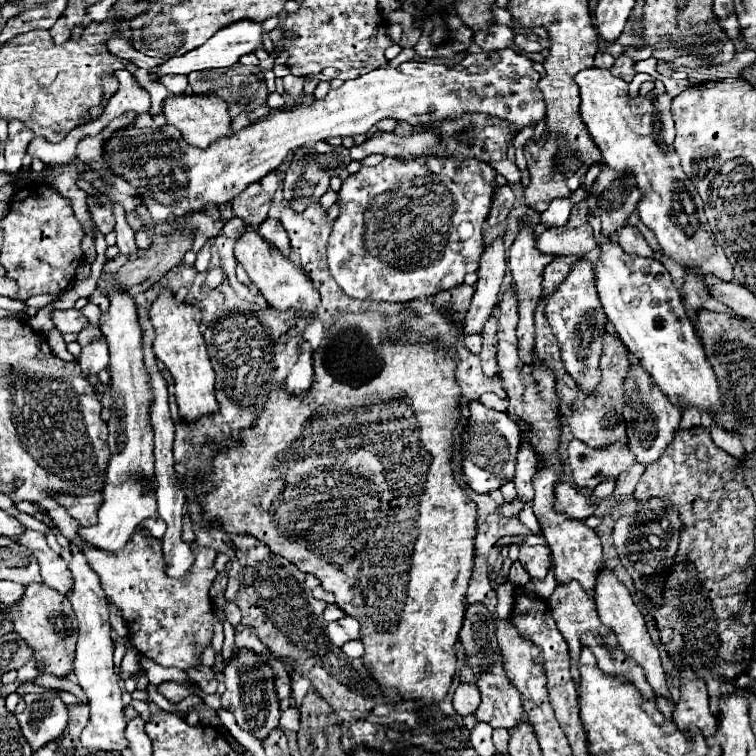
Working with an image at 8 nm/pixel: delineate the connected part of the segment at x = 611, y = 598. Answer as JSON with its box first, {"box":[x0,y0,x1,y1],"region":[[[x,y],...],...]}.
{"box":[595,569,671,699],"region":[[[603,569],[603,573],[599,575],[599,581],[595,585],[595,603],[597,603],[597,613],[599,613],[601,623],[607,625],[617,635],[617,641],[619,641],[619,647],[623,649],[623,653],[629,659],[635,659],[643,667],[643,671],[647,675],[647,683],[653,687],[655,695],[671,699],[671,693],[669,693],[667,681],[665,681],[665,673],[663,673],[663,667],[661,667],[659,651],[657,651],[657,647],[653,645],[653,641],[647,633],[643,615],[637,609],[637,605],[633,603],[627,587],[609,569]]]}

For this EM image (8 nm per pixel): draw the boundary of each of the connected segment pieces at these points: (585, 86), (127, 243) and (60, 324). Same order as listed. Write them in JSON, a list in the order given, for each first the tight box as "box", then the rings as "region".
[{"box":[575,69,733,311],"region":[[[585,69],[579,75],[575,75],[575,83],[581,89],[581,117],[589,129],[589,135],[593,137],[595,145],[603,153],[603,163],[615,171],[629,171],[635,181],[637,189],[641,191],[641,199],[637,203],[637,213],[641,221],[655,233],[661,253],[669,259],[673,259],[677,265],[683,267],[685,277],[681,285],[683,303],[687,309],[701,311],[703,303],[709,299],[709,289],[705,285],[705,277],[713,275],[721,281],[733,281],[733,267],[729,259],[725,257],[719,243],[715,243],[715,237],[711,235],[711,229],[707,227],[707,217],[703,213],[703,201],[697,193],[697,187],[691,183],[691,179],[685,175],[679,163],[679,155],[673,149],[675,139],[675,125],[671,117],[671,95],[665,91],[657,97],[651,93],[647,95],[629,95],[629,83],[623,79],[617,79],[607,69]]]},{"box":[115,205,137,261],"region":[[[115,205],[115,219],[117,219],[117,225],[115,225],[115,233],[117,233],[117,247],[121,251],[123,257],[127,257],[127,261],[131,259],[137,259],[137,245],[135,245],[135,231],[127,225],[125,221],[125,211],[121,205]]]},{"box":[51,309,89,333],"region":[[[55,309],[51,311],[51,319],[61,333],[81,333],[89,325],[87,317],[83,317],[79,309],[67,309],[67,311]]]}]

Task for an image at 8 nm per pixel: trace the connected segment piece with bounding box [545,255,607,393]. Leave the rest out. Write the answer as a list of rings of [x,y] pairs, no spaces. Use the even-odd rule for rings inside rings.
[[[587,255],[579,259],[579,263],[571,269],[569,277],[559,285],[559,289],[547,299],[545,315],[553,333],[559,341],[561,359],[567,367],[567,373],[579,383],[579,387],[587,393],[595,389],[599,383],[599,357],[601,357],[601,337],[603,327],[607,325],[605,313],[601,309],[597,289],[595,289],[595,275],[593,267],[587,261]]]

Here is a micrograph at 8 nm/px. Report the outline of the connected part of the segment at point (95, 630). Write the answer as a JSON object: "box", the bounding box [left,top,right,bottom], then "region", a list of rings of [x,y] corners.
{"box":[69,563,127,751],"region":[[[71,563],[69,565],[75,585],[69,595],[73,611],[79,619],[79,641],[75,651],[75,675],[89,699],[91,719],[80,735],[80,743],[87,749],[107,749],[107,751],[121,751],[127,747],[125,739],[125,725],[123,719],[123,701],[119,689],[119,675],[113,665],[113,641],[111,641],[111,627],[109,627],[109,609],[105,593],[99,585],[97,573],[89,567],[89,563]]]}

